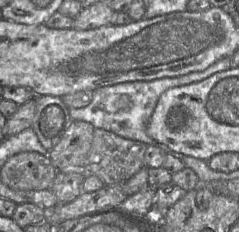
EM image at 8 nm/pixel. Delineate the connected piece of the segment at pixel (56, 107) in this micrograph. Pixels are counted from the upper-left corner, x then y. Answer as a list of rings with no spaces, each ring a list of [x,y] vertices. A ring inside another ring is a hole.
[[[35,97],[36,111],[31,125],[42,146],[50,151],[69,128],[73,119],[68,106],[60,97]]]

